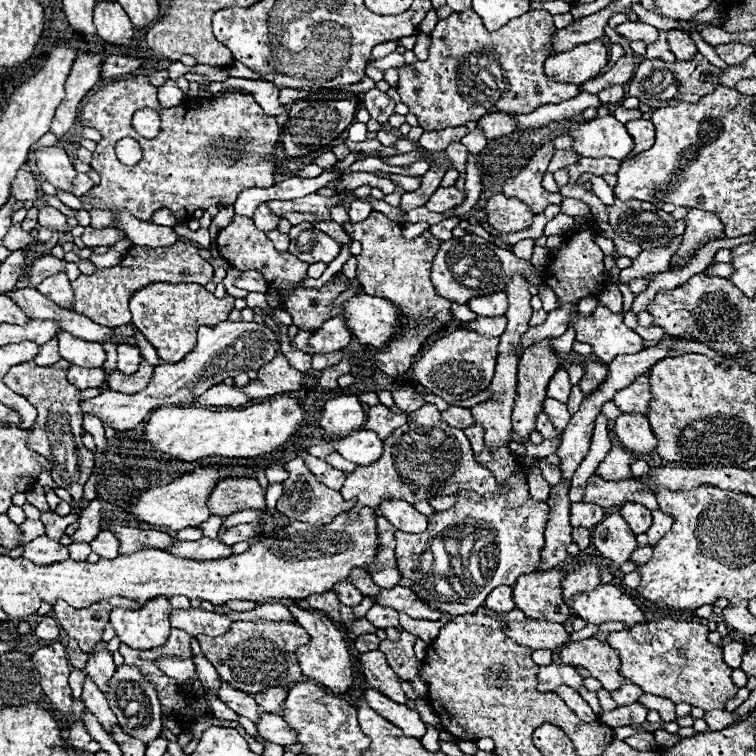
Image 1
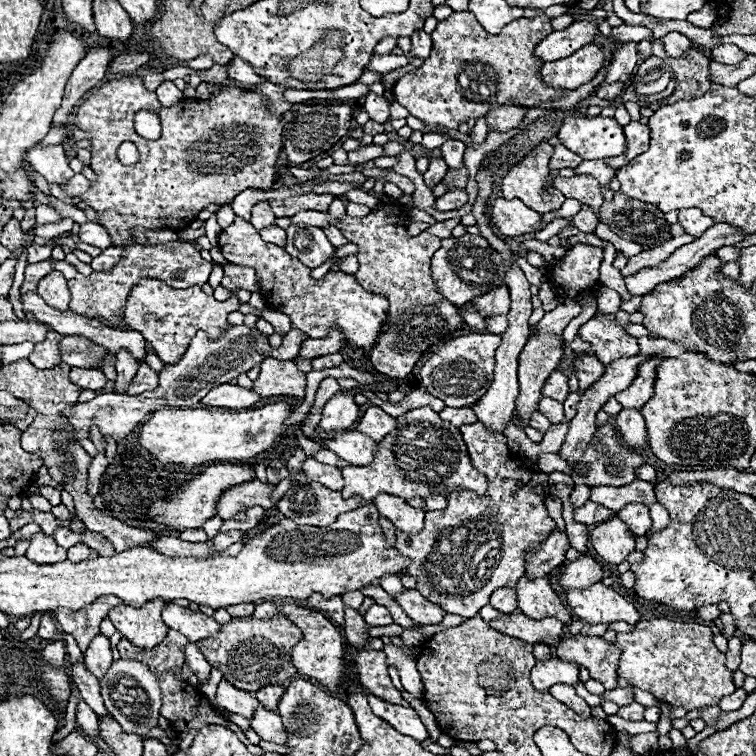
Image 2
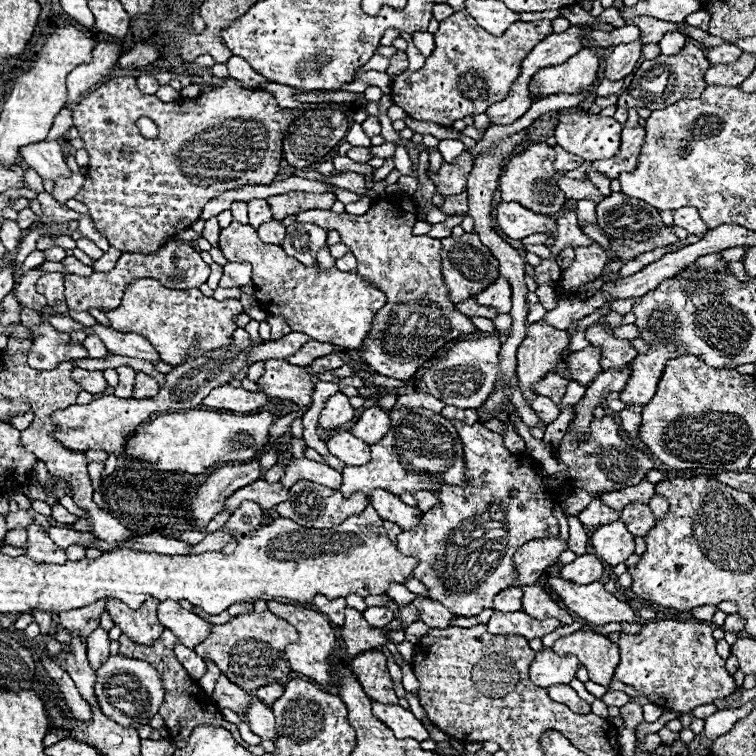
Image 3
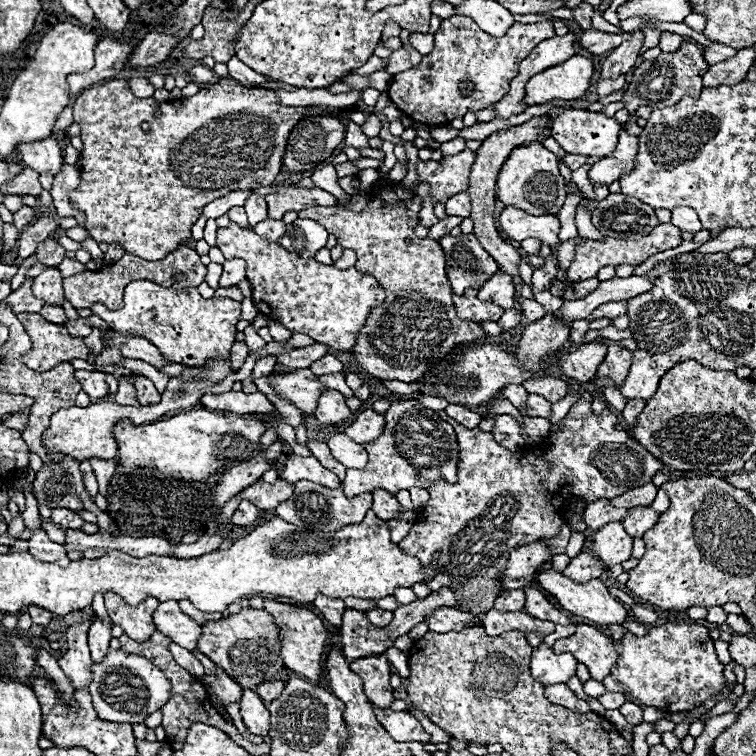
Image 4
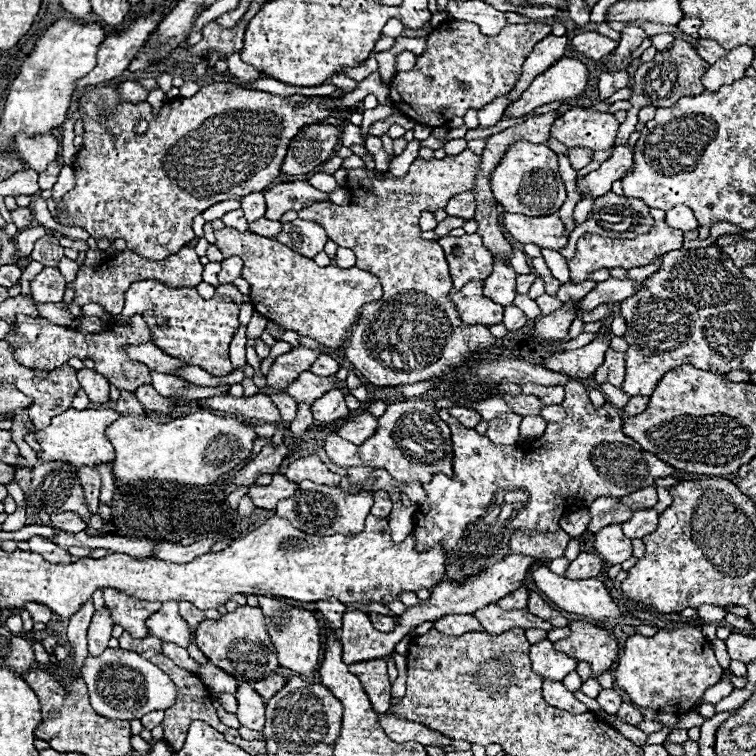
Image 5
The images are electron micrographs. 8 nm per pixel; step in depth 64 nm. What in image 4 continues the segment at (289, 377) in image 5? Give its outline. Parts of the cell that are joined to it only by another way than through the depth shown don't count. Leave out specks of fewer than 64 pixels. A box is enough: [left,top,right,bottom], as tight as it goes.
[278,344,328,370]

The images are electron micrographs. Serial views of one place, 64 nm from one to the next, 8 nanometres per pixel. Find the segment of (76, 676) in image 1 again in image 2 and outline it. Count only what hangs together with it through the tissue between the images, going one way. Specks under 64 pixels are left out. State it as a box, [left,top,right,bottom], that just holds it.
[53,681,80,742]

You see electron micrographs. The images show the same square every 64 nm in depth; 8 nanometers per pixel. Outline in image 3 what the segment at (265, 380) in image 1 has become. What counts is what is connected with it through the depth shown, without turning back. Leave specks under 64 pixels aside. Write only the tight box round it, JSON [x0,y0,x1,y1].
[256,360,314,406]

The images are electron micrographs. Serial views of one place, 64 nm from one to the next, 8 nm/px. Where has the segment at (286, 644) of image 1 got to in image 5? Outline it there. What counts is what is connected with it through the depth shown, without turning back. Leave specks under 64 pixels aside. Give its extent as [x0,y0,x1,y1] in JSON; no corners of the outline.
[194,606,280,684]

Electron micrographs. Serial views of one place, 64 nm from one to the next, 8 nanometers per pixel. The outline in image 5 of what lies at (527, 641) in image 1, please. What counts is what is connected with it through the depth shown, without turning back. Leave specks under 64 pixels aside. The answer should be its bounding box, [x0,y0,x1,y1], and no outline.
[474,604,554,636]

